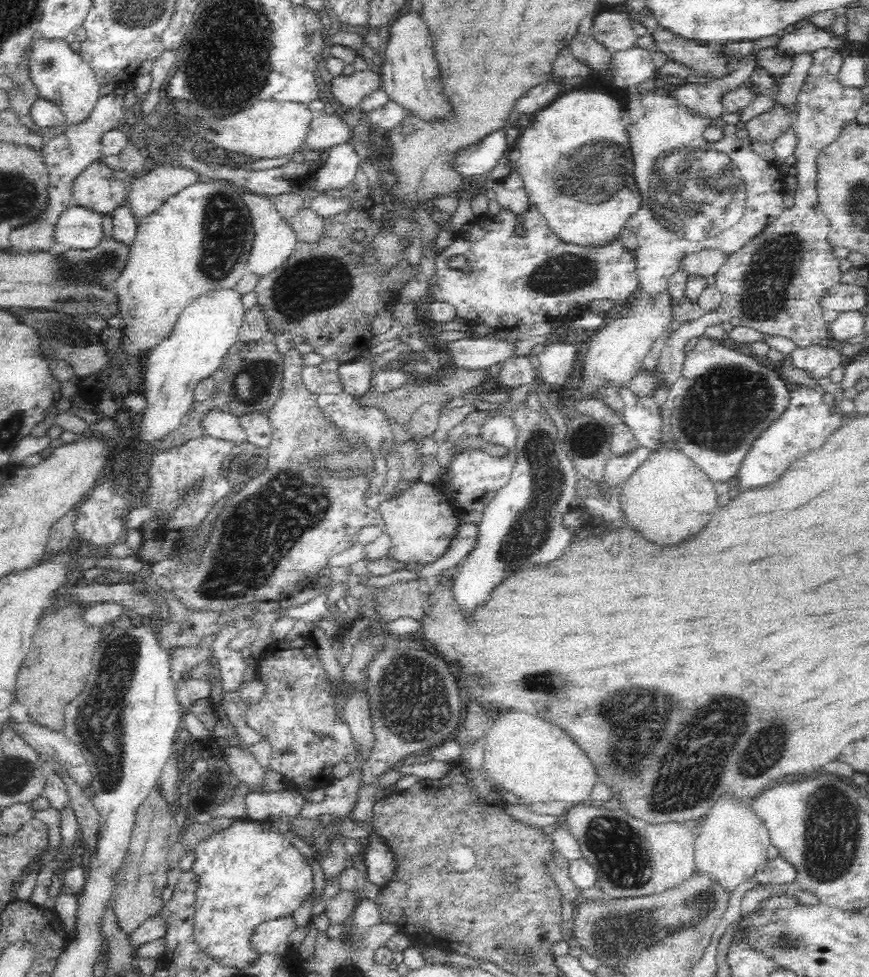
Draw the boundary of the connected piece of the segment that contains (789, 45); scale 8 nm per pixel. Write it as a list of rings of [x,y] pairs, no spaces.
[[[808,21],[793,32],[782,32],[776,47],[780,49],[780,52],[785,52],[787,56],[792,57],[800,52],[814,53],[820,49],[836,51],[842,42],[843,38]]]

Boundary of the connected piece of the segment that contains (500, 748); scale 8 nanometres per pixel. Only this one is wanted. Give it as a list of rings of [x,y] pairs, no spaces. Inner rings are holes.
[[[508,712],[500,716],[488,736],[484,748],[483,767],[504,791],[511,792],[515,803],[540,814],[544,802],[587,804],[600,780],[596,767],[568,734],[558,726],[524,712]]]

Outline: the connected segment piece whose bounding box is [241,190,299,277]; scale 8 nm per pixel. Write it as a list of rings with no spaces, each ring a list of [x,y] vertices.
[[[246,190],[242,191],[241,196],[250,210],[251,223],[255,234],[247,262],[247,271],[262,277],[279,268],[280,264],[290,256],[299,239],[294,229],[289,225],[289,221],[284,220],[283,216],[278,213],[271,198],[247,193]]]

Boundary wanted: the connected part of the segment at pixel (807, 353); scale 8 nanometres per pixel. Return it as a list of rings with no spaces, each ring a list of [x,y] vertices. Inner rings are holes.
[[[834,344],[828,347],[816,345],[807,349],[796,348],[789,356],[798,370],[808,371],[809,376],[817,380],[828,377],[834,368],[847,362],[840,349]]]

